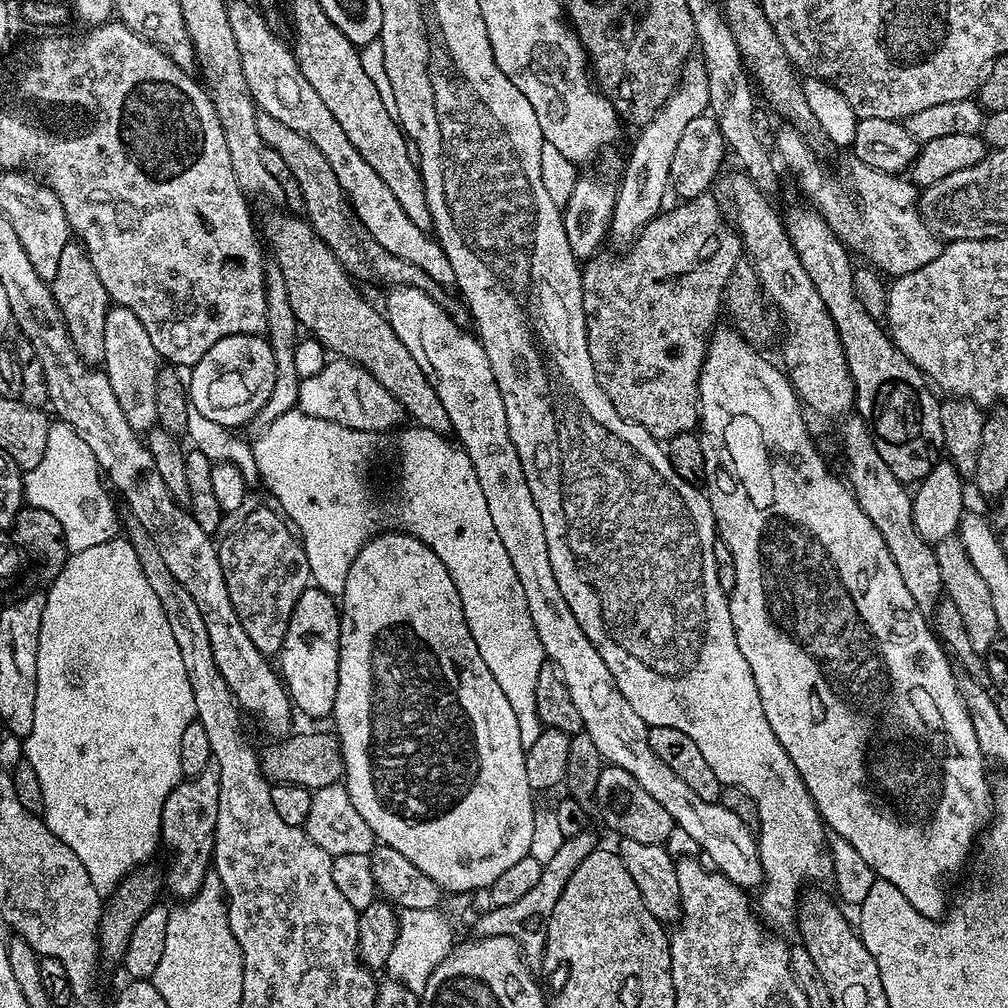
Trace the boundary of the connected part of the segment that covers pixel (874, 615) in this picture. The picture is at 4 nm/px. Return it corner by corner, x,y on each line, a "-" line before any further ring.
717,327
711,333
708,353
700,371
698,435
702,442
702,454
706,454
704,484
716,519
719,539
724,540
733,552
737,571
737,584
730,593
728,605
738,638
738,650
742,650
746,662
750,662
750,674
754,674
754,686
758,686
758,698
762,698
762,710
766,710
766,722
770,722
778,742
782,742
794,772
800,775
804,783
801,784
803,791
807,792
814,808
820,811
821,818
833,828
831,831
835,835
848,840
850,846
862,854
862,862
869,864
879,879
881,876
890,887
900,891
900,900
910,902
918,914
940,918
950,904
944,879
948,872
958,871
967,862
976,831
978,836
981,830
987,829
992,819
994,792
990,784
988,788
984,781
986,757
980,749
978,734
974,732
974,722
970,720
964,699
956,688
953,661
946,648
944,653
943,646
936,641
928,625
929,617
920,613
910,590
906,590
902,574
898,574
898,566
894,566
894,558
890,558
890,550
886,542
882,542
882,534
878,534
874,522
862,514
862,506
858,506
852,489
828,469
823,454
816,449
808,433
808,424
804,421
805,409
787,375
756,352
759,351
746,343
735,328

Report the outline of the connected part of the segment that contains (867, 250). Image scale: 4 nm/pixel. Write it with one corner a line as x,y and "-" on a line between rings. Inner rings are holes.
789,124
781,125
776,136
775,151
779,159
788,166
789,170
798,177
801,188
808,194
807,199
813,204
813,207
819,209
827,224
834,230
836,237
843,241
846,248
855,255
862,255
874,268
881,273
895,278
913,273
914,270
934,259
938,258
943,248
943,241
924,221
924,217
919,211
919,187
907,177
886,173
882,170
874,169
858,160
851,163
850,182
856,200
852,202
851,194
840,185
840,180
829,168
820,163
819,158
808,148
805,135
797,131
795,127

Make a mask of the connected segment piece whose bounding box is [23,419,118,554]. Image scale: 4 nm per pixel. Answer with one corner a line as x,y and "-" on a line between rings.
61,419
49,423
46,454
42,454
42,462
27,469
23,477
25,501
31,507
46,510
58,518
69,553
90,550
90,546
102,546
102,542
117,539
118,520
116,524
116,510
108,497
109,489
102,479
94,453
82,438
78,438
74,426

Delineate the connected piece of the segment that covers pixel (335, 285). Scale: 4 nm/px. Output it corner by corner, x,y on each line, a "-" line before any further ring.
272,212
270,213
264,220
264,228
262,224
262,236
265,240
265,243
268,244
272,248
272,260
273,263
278,265
282,272
282,276
284,276
284,284
286,284
286,292
287,292
287,300
290,302
290,306
292,306
292,312
295,314
296,321
299,325
306,331
306,329
315,339
320,341
322,345
324,345
331,353
338,355
341,358
347,358
347,360
351,360
366,369
367,372
372,374
374,379
378,380
386,390
392,393
398,401
401,402
401,405
404,407
405,413
409,416
409,419
413,421
413,423
419,427
428,430
432,430
434,433
438,433
440,435
449,435
452,432
452,423
449,420
449,415
446,414
446,410
443,409
442,402
439,401
439,397
437,391
434,390
432,383
430,383
429,378
426,374
422,372
422,368
418,366
418,362
415,361
413,357
411,357
409,350
407,350
406,346
404,346
401,342
401,339
398,338
396,333
393,330
393,327
390,326
387,317
376,307
376,309
360,294
359,290
356,288
355,284
352,282
353,277
345,271
344,267
341,266
341,263
338,262
337,256
333,254
328,246
320,238
318,238
316,231
313,230
311,224
304,219
303,217
298,216
298,218
294,216
290,216
288,214
282,214
280,212

